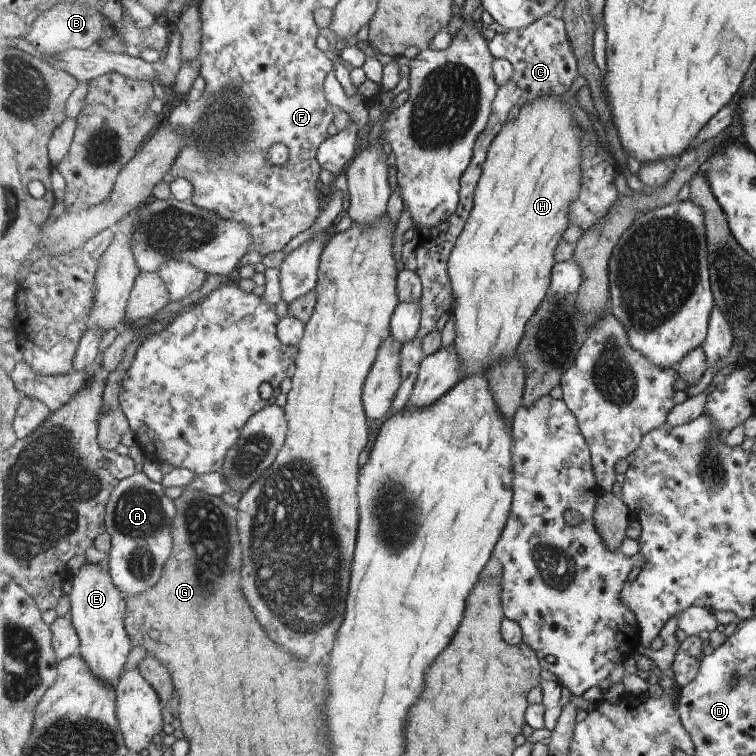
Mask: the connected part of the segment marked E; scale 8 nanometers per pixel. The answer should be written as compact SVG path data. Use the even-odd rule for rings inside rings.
M102 563L85 564L73 575L69 616L81 638L80 654L93 670L93 674L99 680L105 680L105 684L109 686L113 686L117 676L123 672L133 648L125 620L127 599L113 582L109 570L102 569Z

